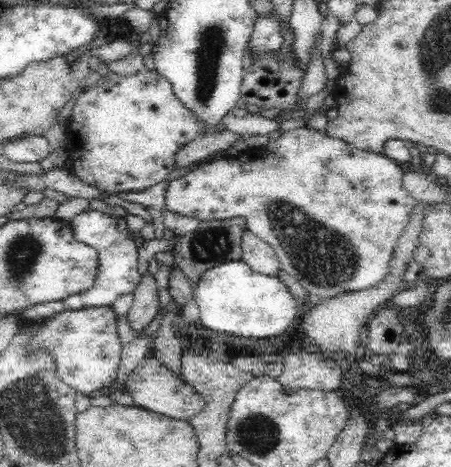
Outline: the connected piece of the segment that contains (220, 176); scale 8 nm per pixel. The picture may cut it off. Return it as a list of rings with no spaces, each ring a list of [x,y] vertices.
[[[307,126],[293,127],[292,130],[285,131],[284,134],[276,132],[266,147],[241,152],[236,156],[221,157],[217,160],[208,161],[194,170],[174,175],[170,179],[165,192],[165,204],[167,210],[171,212],[187,217],[195,217],[201,221],[245,218],[247,230],[258,235],[267,245],[273,248],[281,264],[281,268],[289,273],[289,275],[293,275],[307,291],[311,292],[312,298],[329,299],[329,297],[335,297],[335,295],[341,293],[369,290],[369,287],[377,286],[387,277],[389,273],[389,261],[393,257],[397,241],[401,237],[404,227],[407,227],[410,214],[417,203],[408,192],[404,191],[403,175],[401,166],[382,153],[356,148],[354,145],[346,143],[345,140],[333,138],[333,135],[325,134],[325,131],[313,130],[307,128]]]

